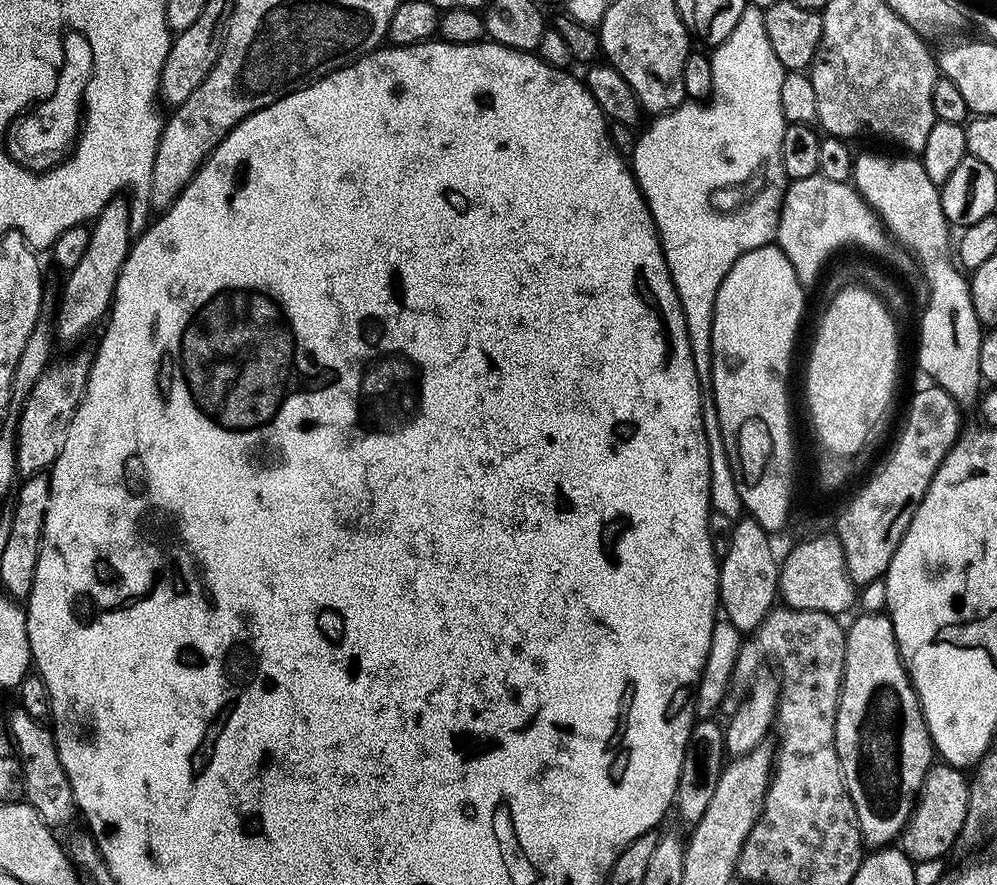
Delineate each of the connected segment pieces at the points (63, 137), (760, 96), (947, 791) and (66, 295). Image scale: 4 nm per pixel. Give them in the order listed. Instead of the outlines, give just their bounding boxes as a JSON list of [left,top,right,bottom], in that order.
[[7,36,92,172],[630,6,786,349],[898,762,970,865],[54,198,134,341]]

